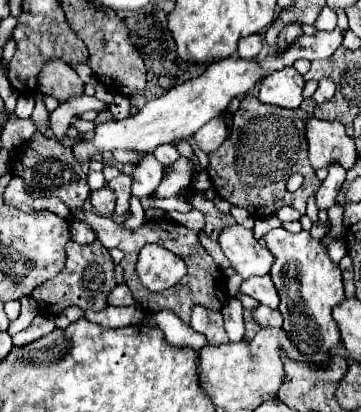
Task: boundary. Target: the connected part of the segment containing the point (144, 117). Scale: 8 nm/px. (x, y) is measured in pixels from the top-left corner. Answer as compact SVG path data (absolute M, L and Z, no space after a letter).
M336 27L334 31L316 31L316 35L302 35L298 37L286 51L270 53L262 61L256 59L240 59L240 57L226 57L216 63L212 63L200 77L190 79L182 85L172 87L168 93L164 93L158 99L146 101L144 107L134 117L126 117L122 121L108 121L96 127L96 135L92 143L80 141L74 145L72 153L74 159L90 161L92 155L98 155L102 151L114 151L114 149L132 149L132 151L154 151L162 143L174 143L176 139L184 139L188 135L194 135L202 125L206 125L210 119L222 115L230 103L230 99L246 95L252 91L252 87L262 81L264 77L294 65L298 59L328 59L334 55L334 51L340 47L344 39L344 31Z

